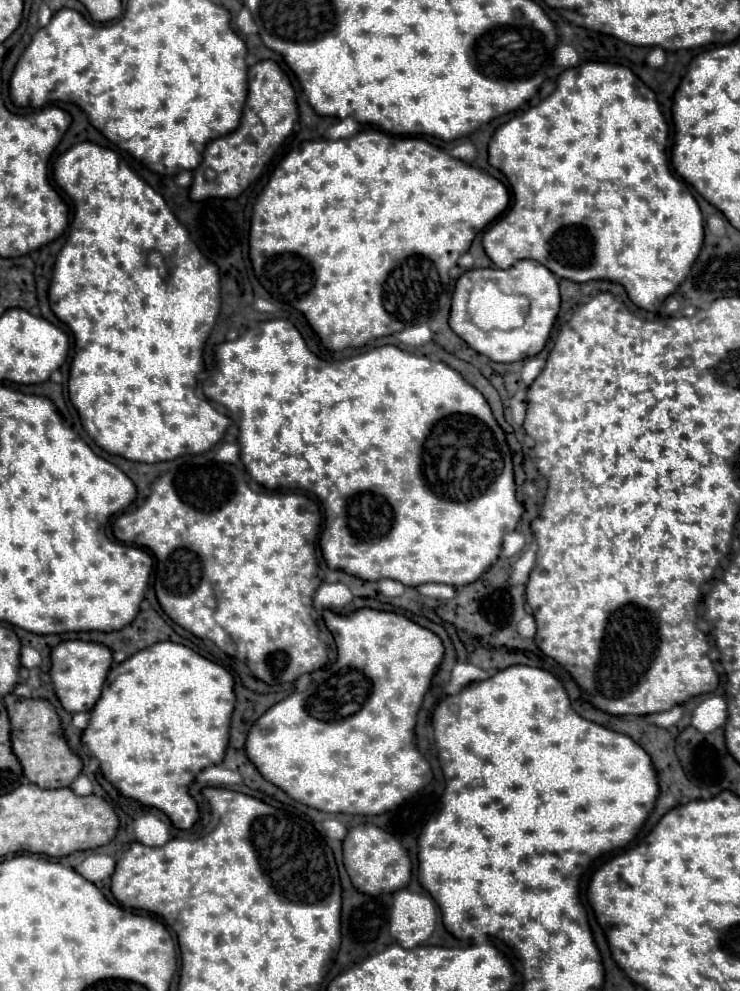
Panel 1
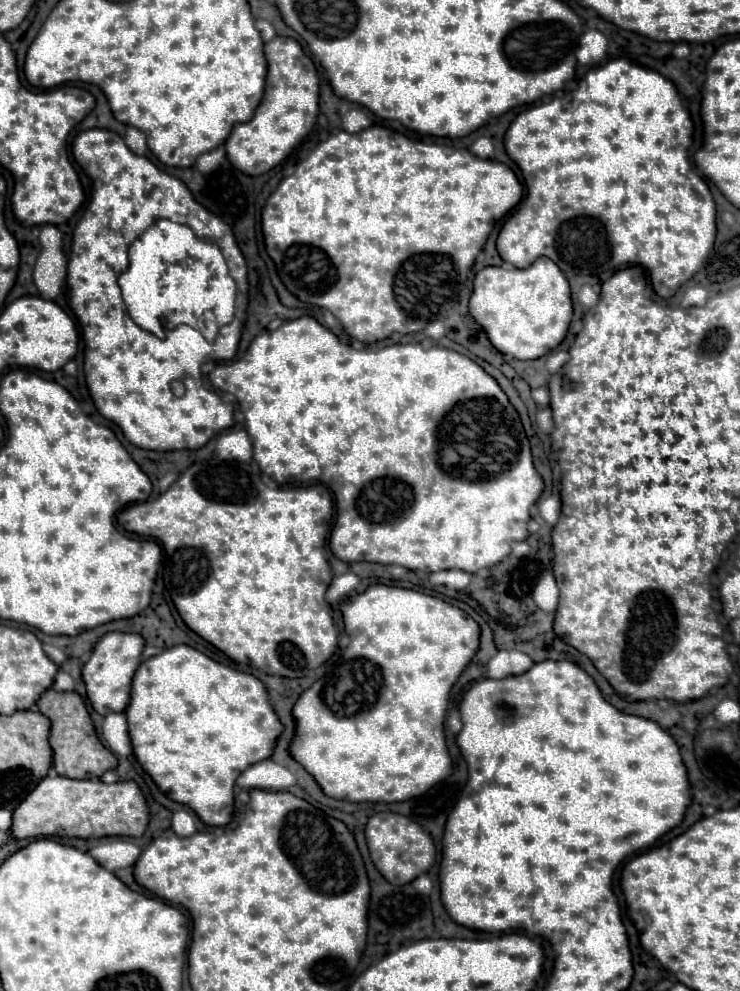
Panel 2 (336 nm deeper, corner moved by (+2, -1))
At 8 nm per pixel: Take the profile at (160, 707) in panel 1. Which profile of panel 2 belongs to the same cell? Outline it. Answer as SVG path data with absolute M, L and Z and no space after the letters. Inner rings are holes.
M186 644L172 646L138 666L132 678L130 704L124 714L134 756L144 772L150 774L164 794L174 802L190 806L208 826L224 826L230 822L234 806L232 786L236 776L248 766L268 758L272 754L274 740L282 730L282 724L268 702L266 688L258 678L218 664Z

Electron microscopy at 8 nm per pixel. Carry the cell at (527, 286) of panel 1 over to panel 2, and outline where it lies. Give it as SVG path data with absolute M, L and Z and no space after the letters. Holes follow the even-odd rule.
M538 258L524 270L486 266L474 276L468 310L496 350L516 360L534 360L554 350L568 332L572 320L570 286L562 270L550 262L550 258Z

